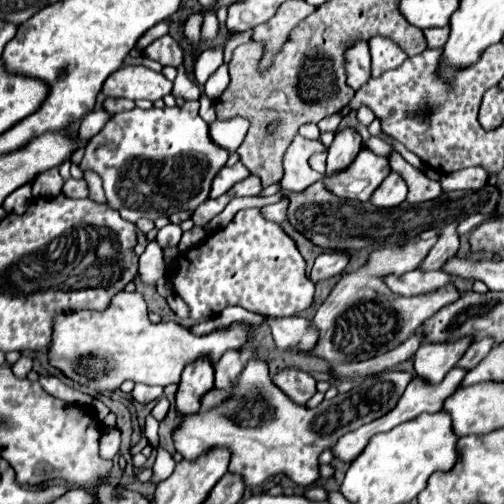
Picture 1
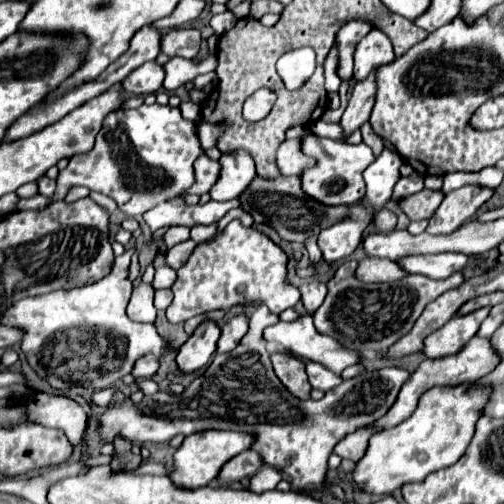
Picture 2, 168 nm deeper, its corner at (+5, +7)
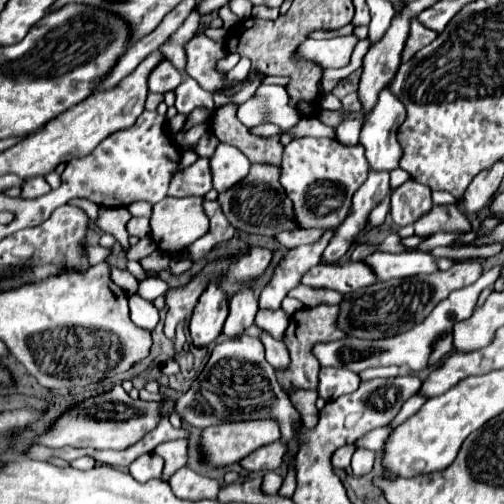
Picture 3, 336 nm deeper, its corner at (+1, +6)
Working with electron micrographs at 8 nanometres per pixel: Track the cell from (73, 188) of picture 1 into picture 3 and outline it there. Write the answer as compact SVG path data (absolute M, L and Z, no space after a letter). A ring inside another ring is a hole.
M35 177L35 181L27 181L27 185L23 185L21 197L23 199L33 199L33 197L41 197L41 195L45 195L49 191L51 191L51 187L45 181L45 177Z

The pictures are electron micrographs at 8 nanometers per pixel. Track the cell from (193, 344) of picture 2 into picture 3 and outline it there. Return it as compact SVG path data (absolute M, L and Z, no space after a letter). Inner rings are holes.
M213 283L211 289L207 289L203 297L199 297L199 305L191 315L189 329L191 329L191 339L195 347L207 347L215 343L215 339L223 331L227 309L229 309L229 303L227 303L225 291Z

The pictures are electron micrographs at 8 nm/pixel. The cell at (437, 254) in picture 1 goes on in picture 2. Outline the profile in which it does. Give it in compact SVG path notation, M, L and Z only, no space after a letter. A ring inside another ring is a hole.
M477 184L461 186L449 194L435 210L433 218L429 220L425 232L429 234L451 234L461 224L471 220L475 212L493 196L493 188L483 188Z

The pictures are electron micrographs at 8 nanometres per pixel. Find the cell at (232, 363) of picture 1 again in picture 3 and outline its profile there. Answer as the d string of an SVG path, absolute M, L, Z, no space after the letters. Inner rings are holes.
M245 289L245 291L237 293L229 301L229 317L225 321L223 335L231 337L231 339L241 335L245 329L249 329L255 323L257 311L259 311L257 309L257 297L253 295L253 291Z

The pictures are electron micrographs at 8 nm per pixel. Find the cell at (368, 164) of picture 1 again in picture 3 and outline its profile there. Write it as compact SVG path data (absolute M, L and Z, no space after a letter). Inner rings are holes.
M301 137L289 143L283 151L281 169L281 185L287 189L287 195L295 205L297 223L303 229L337 227L349 213L353 193L359 189L359 185L363 185L363 181L367 181L369 173L363 145L347 147L335 139L315 137Z

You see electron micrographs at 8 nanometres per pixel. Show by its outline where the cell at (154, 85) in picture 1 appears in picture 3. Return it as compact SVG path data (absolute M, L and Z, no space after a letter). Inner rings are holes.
M161 59L159 65L151 71L147 83L151 93L167 93L175 87L179 87L183 81L183 75L171 65L169 59Z

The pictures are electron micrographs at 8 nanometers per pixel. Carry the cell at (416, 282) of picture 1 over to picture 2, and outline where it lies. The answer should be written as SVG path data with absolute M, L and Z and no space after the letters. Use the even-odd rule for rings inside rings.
M363 258L355 270L355 276L363 282L395 282L407 276L407 272L403 272L393 260Z

